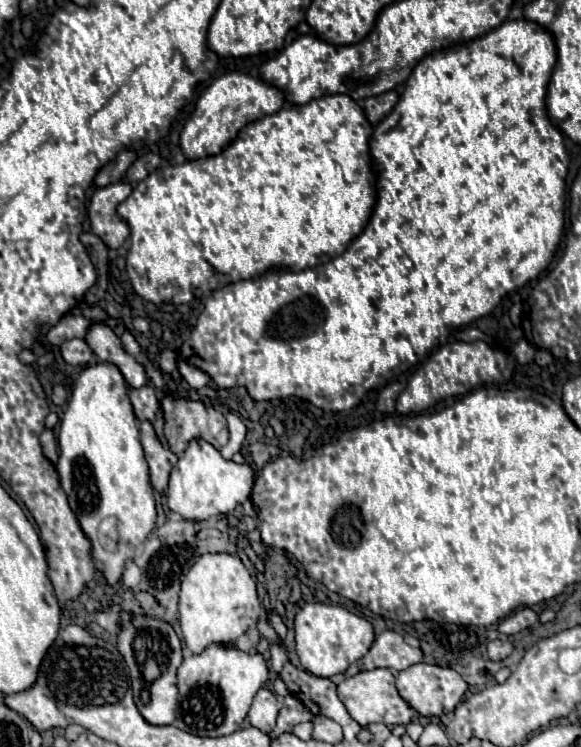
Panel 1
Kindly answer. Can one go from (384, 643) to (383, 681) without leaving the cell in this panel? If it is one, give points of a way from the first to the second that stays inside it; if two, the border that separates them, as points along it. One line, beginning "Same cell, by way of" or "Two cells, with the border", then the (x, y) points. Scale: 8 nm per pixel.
Two cells, with the border (343, 676), (350, 678), (360, 671), (374, 670), (375, 668), (388, 668), (395, 673)

